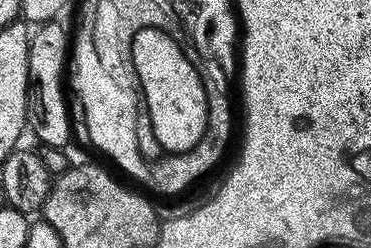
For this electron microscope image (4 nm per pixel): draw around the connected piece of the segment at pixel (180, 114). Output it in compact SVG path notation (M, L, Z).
M145 27L135 33L131 45L143 107L165 153L191 150L203 137L208 119L207 101L197 67L185 56L184 49L177 42L174 36L160 31L158 27Z

